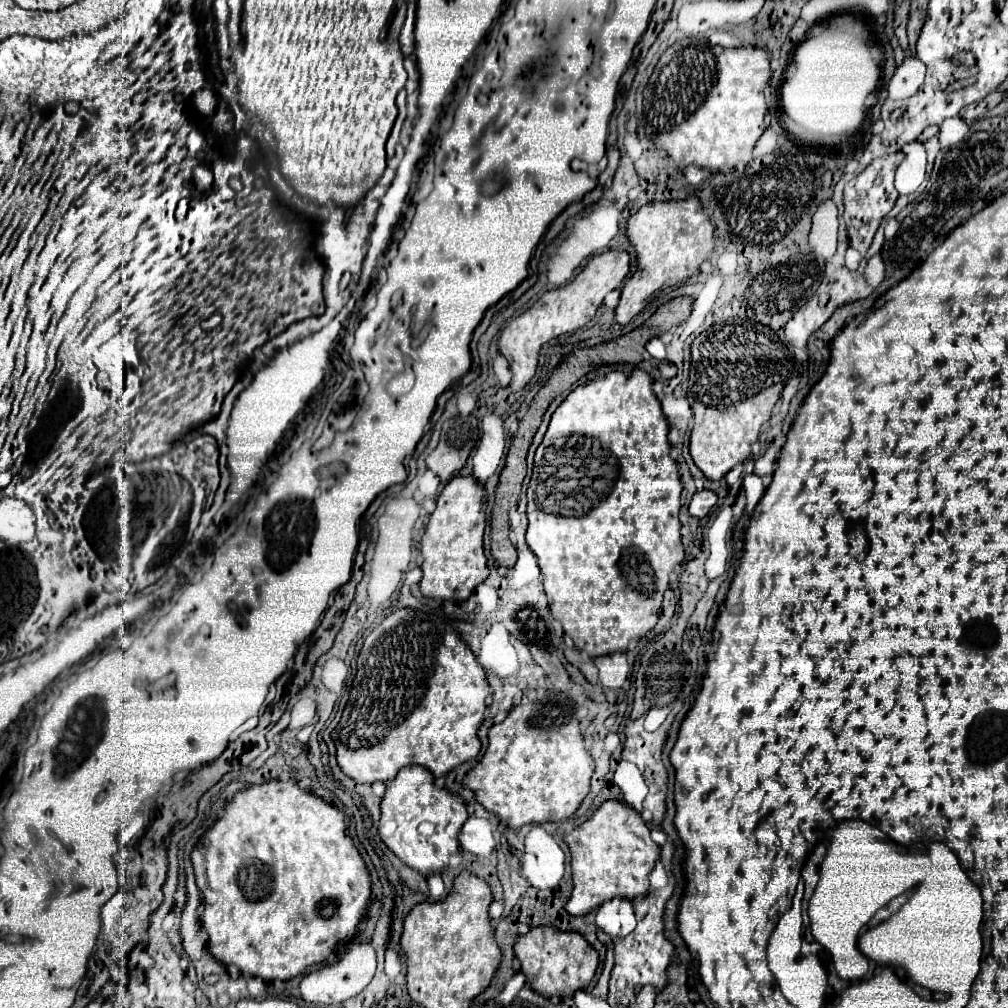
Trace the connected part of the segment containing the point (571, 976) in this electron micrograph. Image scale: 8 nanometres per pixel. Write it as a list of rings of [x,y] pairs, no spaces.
[[[535,926],[531,928],[525,936],[521,936],[515,942],[515,956],[521,960],[521,972],[525,974],[529,986],[539,992],[541,996],[571,996],[577,990],[583,990],[595,976],[597,966],[599,966],[599,954],[595,948],[583,938],[579,932],[563,932],[553,926]]]

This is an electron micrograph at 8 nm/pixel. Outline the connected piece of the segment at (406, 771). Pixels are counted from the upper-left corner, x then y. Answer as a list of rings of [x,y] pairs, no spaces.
[[[419,766],[403,768],[403,772],[387,784],[379,818],[379,836],[387,848],[423,876],[441,874],[449,866],[449,858],[459,850],[457,834],[467,820],[463,800],[451,796],[443,788],[435,788],[433,780],[431,772]]]

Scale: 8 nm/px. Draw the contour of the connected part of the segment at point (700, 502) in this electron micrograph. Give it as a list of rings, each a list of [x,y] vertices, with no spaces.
[[[701,490],[693,496],[693,500],[689,504],[689,514],[695,518],[705,518],[713,510],[717,500],[719,500],[719,496],[713,490]]]

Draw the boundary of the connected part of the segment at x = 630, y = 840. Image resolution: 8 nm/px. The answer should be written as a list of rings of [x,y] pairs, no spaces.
[[[605,800],[587,822],[565,836],[565,842],[571,850],[573,868],[573,892],[565,904],[569,914],[583,916],[611,898],[625,896],[633,900],[649,890],[649,872],[661,850],[651,840],[649,826],[635,808],[617,800]]]

